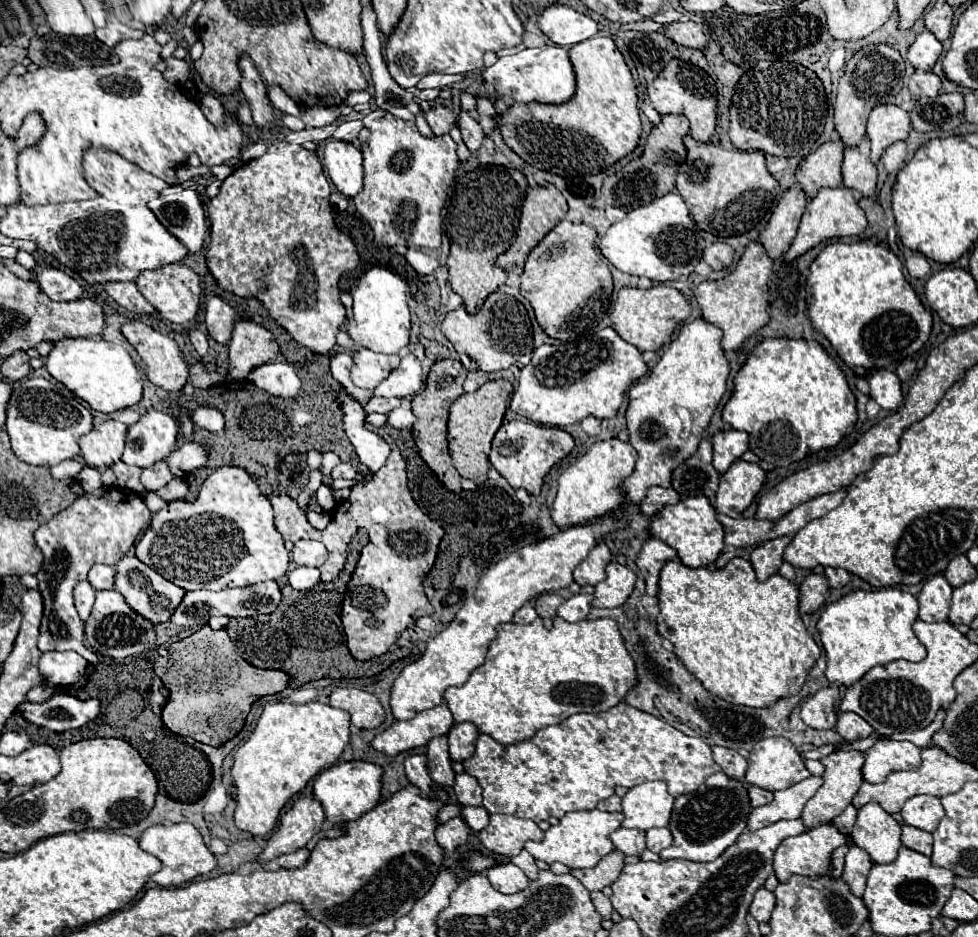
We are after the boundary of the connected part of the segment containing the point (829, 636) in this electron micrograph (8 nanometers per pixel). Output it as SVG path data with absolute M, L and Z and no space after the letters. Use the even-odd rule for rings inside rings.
M878 588L878 590L852 590L844 598L828 604L816 624L816 630L820 632L822 646L826 650L826 678L834 684L852 686L858 682L870 668L878 664L888 664L892 660L910 660L920 662L926 658L924 644L916 638L912 632L912 624L918 618L918 600L910 592L902 592L898 588Z

